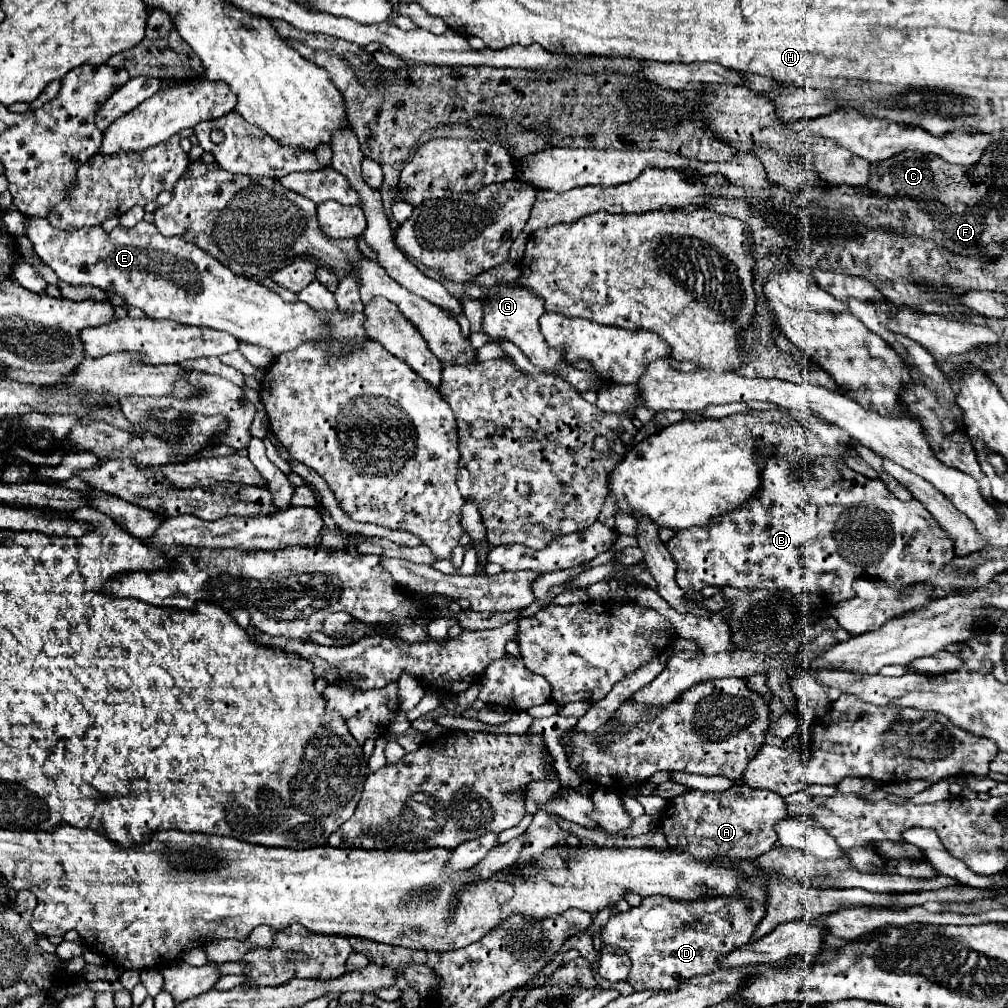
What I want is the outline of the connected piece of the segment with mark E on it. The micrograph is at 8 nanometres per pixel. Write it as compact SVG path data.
M46 219L28 221L26 237L58 279L70 285L94 285L120 295L126 305L142 309L150 319L172 319L182 325L226 331L240 341L262 345L274 355L296 349L308 339L332 341L332 347L326 347L326 351L338 355L350 351L346 345L366 339L362 313L348 317L336 311L328 315L312 311L302 301L284 303L272 289L266 289L254 279L238 277L218 259L186 243L182 237L160 235L154 223L140 221L132 229L118 225L110 233L100 225L66 233L54 229Z

